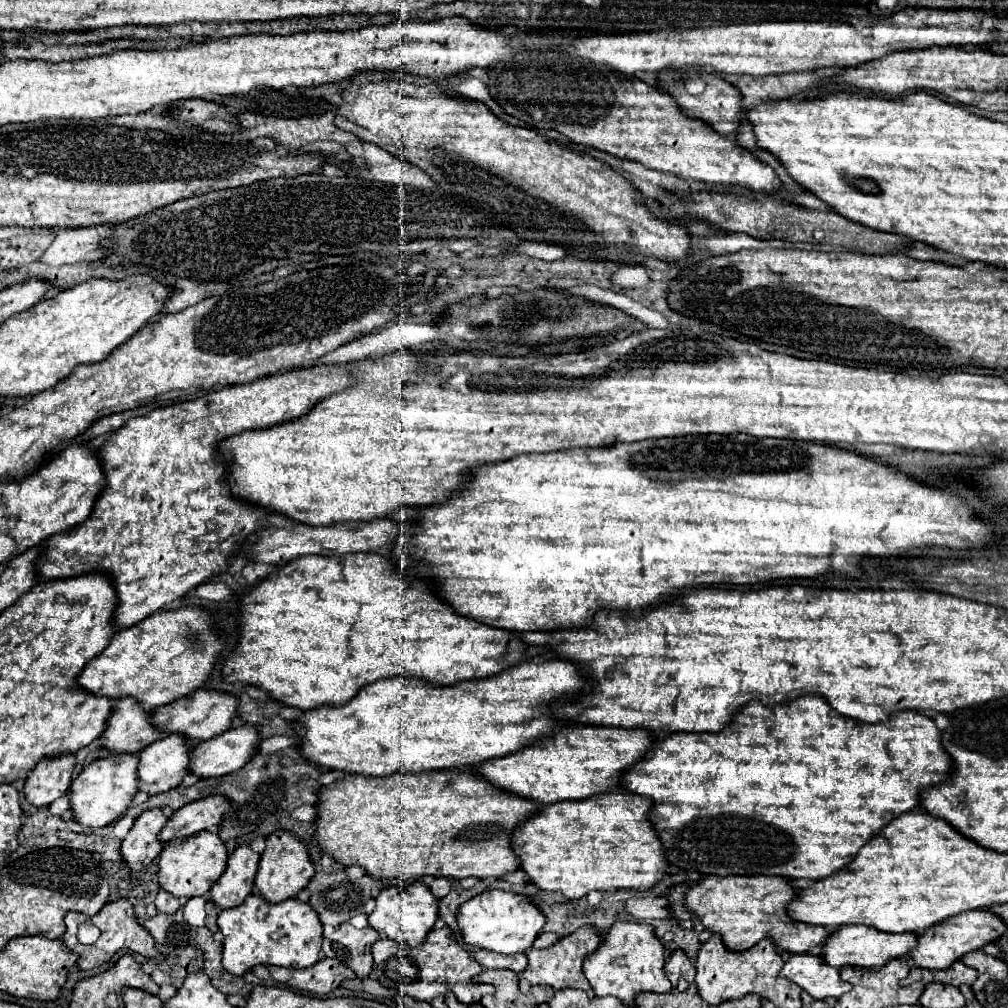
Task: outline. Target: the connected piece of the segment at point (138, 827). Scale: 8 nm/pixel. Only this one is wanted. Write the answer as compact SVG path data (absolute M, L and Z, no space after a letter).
M160 808L146 810L142 816L136 818L134 826L130 828L128 836L122 840L120 854L122 860L128 864L130 870L142 870L146 868L164 848L164 844L156 838L158 830L166 824L166 816Z

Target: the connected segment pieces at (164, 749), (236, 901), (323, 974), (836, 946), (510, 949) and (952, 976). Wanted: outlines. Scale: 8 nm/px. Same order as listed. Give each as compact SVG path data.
M162 736L138 754L138 790L148 796L176 788L188 774L190 748L182 736Z
M238 846L230 858L224 874L210 888L212 902L220 908L240 906L254 888L254 876L258 870L260 854L252 852L250 846Z
M324 958L314 966L302 968L302 970L272 966L270 974L276 982L282 982L290 988L312 992L318 996L326 996L332 990L336 990L344 980L356 978L356 974L336 958Z
M842 926L836 932L832 932L824 946L822 946L822 958L826 964L834 968L842 966L858 966L858 968L882 968L892 958L904 956L912 946L916 944L916 934L906 936L886 936L886 932L874 932L874 928L858 928L858 926Z
M486 890L482 894L476 894L458 908L456 920L464 944L498 954L526 952L546 922L544 914L532 902L520 894L504 890Z
M960 960L954 962L946 970L924 970L924 968L912 968L910 976L902 984L910 984L914 980L920 980L924 984L930 982L942 982L942 984L952 984L952 986L962 986L962 984L972 984L976 980L976 974L972 968L964 966Z

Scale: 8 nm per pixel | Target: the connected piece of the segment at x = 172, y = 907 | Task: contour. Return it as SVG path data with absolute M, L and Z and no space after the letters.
M158 892L156 896L156 908L164 914L176 914L176 910L180 908L180 900L176 896L170 896L168 892Z

